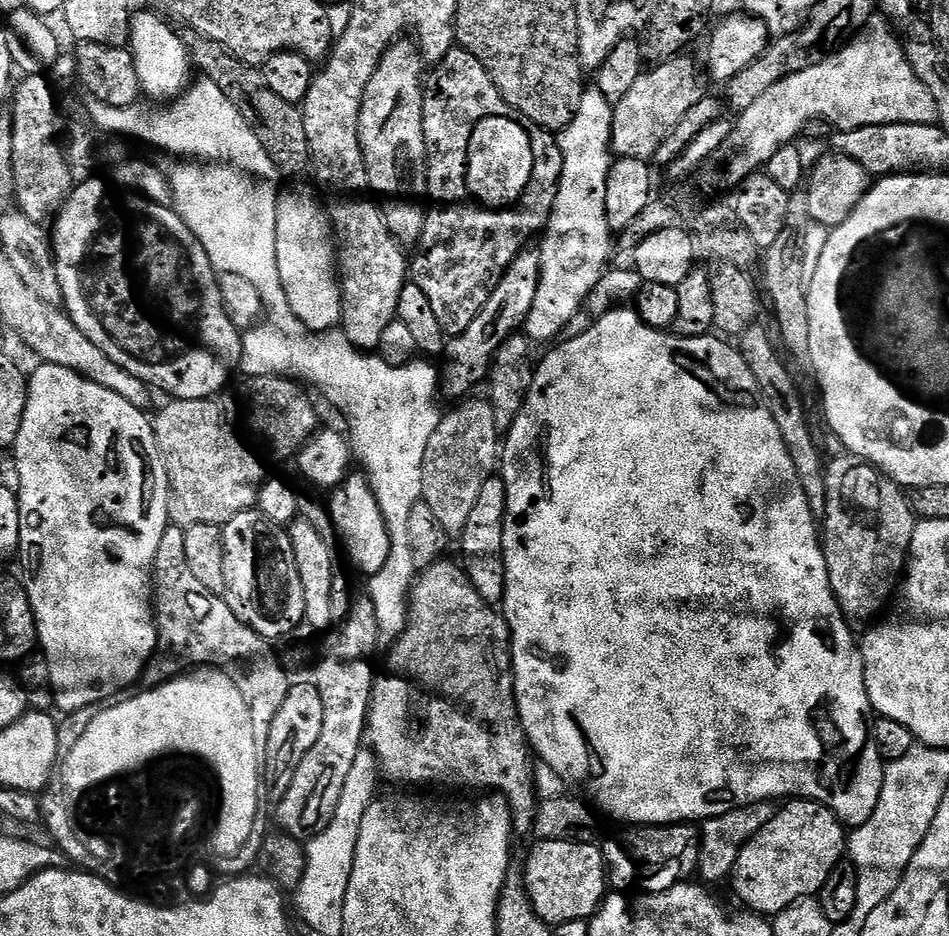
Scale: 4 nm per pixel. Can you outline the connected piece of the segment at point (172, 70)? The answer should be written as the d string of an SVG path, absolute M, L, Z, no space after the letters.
M137 11L132 18L130 51L136 58L140 91L145 97L153 96L160 100L156 102L172 102L189 87L193 79L194 65L178 32L176 36L177 29L155 11L147 11Z

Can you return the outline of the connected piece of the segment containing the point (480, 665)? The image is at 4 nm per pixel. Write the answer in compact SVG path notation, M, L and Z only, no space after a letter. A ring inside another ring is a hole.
M448 559L437 560L430 567L423 569L412 581L412 587L408 594L408 624L404 627L403 634L389 647L392 649L388 652L388 668L396 676L377 675L375 677L372 698L368 702L366 740L376 753L378 768L383 775L385 772L390 779L397 780L400 784L445 784L448 788L484 788L480 790L499 794L508 801L508 807L512 810L513 829L517 833L526 832L528 834L532 832L532 824L536 820L538 797L534 783L534 753L520 721L516 705L516 691L512 685L512 631L508 628L507 619L493 605L485 602L482 594L478 594L478 590L474 590L463 567L457 561L455 564L454 561ZM411 683L417 684L422 691L432 695L428 700L428 705L424 708L424 729L421 732L412 732L412 699L416 696L416 688Z

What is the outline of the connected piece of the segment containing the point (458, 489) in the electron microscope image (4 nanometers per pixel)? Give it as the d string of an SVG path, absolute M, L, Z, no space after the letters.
M468 398L463 401L464 404L461 408L456 408L452 413L441 415L440 425L438 430L434 430L434 435L430 437L430 446L426 446L426 458L422 465L422 500L423 503L430 506L430 510L434 510L434 514L438 518L438 522L442 522L442 526L448 531L449 537L459 537L460 533L464 531L466 522L470 519L471 512L474 511L474 506L478 502L478 494L482 491L482 485L484 485L490 477L497 475L498 465L502 460L502 433L496 429L496 423L494 422L494 410L492 409L491 403L487 399L481 398L481 400L472 400L476 398Z

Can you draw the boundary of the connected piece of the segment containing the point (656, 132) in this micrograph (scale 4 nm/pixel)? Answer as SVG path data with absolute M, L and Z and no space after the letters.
M688 54L657 63L657 68L649 67L634 82L634 86L615 105L612 120L612 151L617 157L651 161L662 142L676 129L678 122L706 94L700 81L700 72Z

